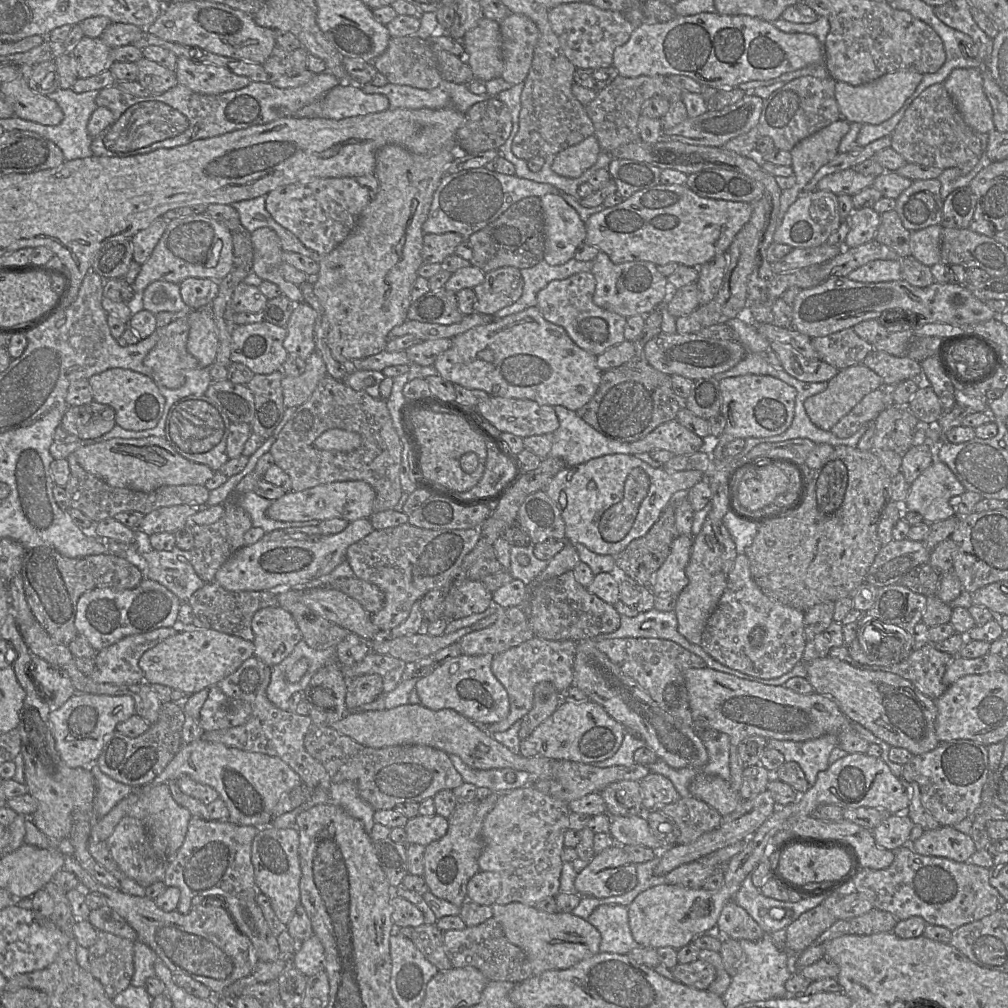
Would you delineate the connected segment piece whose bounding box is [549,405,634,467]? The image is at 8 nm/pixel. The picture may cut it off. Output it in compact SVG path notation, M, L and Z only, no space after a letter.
M553 406L559 427L553 433L554 443L549 457L560 458L567 467L574 467L593 458L609 454L632 454L627 442L619 442L605 436L586 423L576 411L564 406Z

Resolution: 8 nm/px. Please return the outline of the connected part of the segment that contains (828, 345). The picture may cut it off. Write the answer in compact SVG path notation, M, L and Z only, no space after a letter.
M853 328L811 339L819 359L838 370L862 363L873 350L872 344L858 336Z

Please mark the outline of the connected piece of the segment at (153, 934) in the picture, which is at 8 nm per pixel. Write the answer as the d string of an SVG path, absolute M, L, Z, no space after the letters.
M64 855L62 870L74 874L90 892L101 896L105 900L106 905L122 916L136 931L138 941L149 946L173 974L178 973L190 976L207 986L215 996L220 996L225 993L226 988L231 984L250 975L259 960L253 943L237 928L234 920L229 918L228 911L224 907L224 901L218 896L205 897L201 904L192 906L187 914L182 914L178 910L166 912L159 908L154 900L146 896L134 896L126 894L120 889L102 885L80 866L74 856Z

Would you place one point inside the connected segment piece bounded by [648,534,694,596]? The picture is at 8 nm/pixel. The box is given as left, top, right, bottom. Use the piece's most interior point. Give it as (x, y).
(670, 578)

